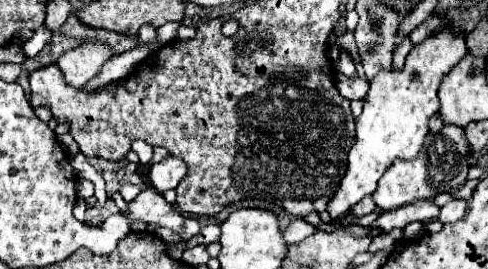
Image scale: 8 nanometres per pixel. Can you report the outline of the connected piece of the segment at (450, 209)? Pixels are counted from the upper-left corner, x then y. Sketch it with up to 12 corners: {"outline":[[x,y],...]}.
{"outline":[[452,199],[440,209],[442,223],[454,223],[468,211],[466,199]]}

